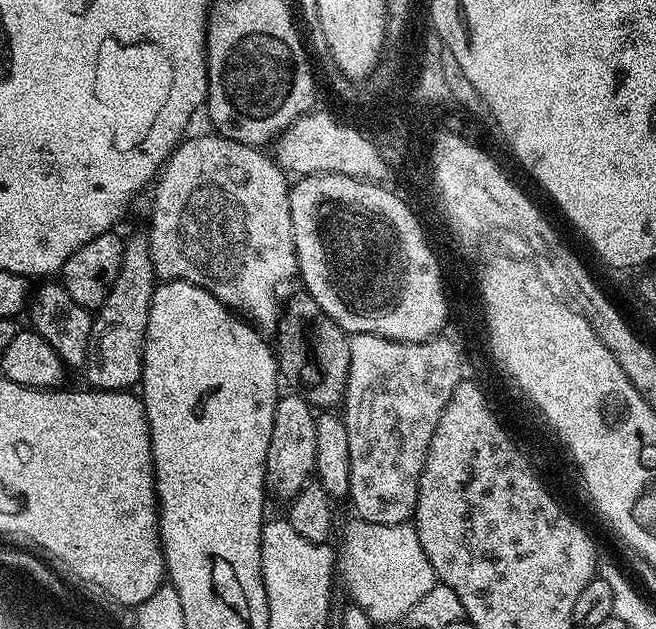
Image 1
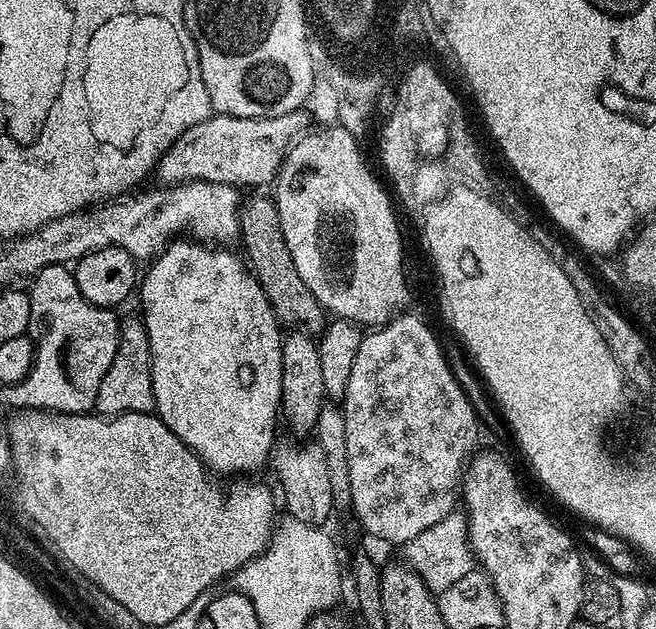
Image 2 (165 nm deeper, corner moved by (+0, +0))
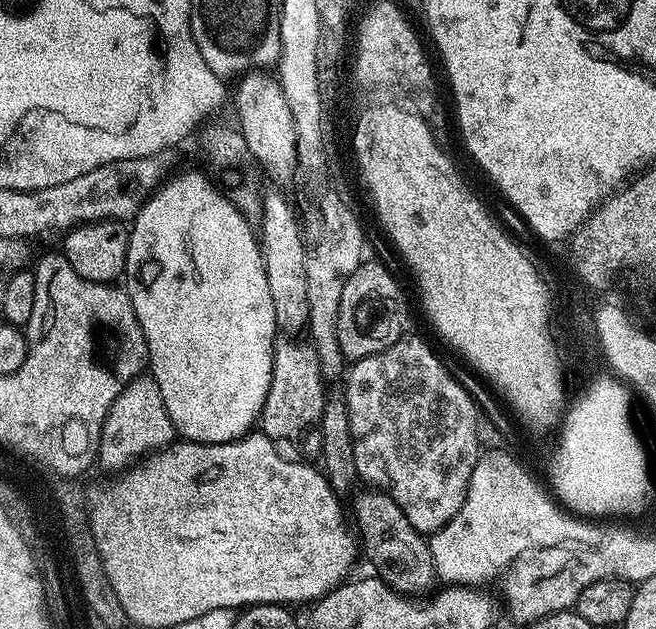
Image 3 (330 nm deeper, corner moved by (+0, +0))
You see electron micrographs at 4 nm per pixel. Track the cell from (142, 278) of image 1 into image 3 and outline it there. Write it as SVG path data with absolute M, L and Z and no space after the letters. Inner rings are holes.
M151 374L135 376L131 382L114 398L100 431L99 463L108 468L124 470L145 454L151 454L175 441L178 433L166 414L158 382Z

